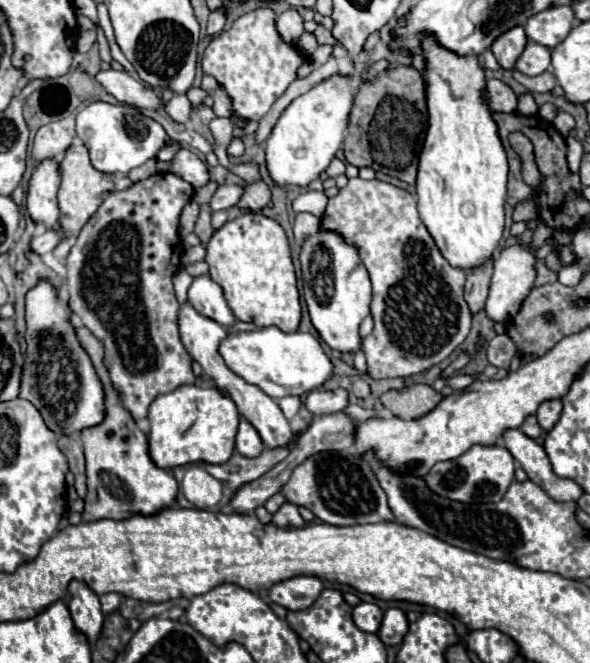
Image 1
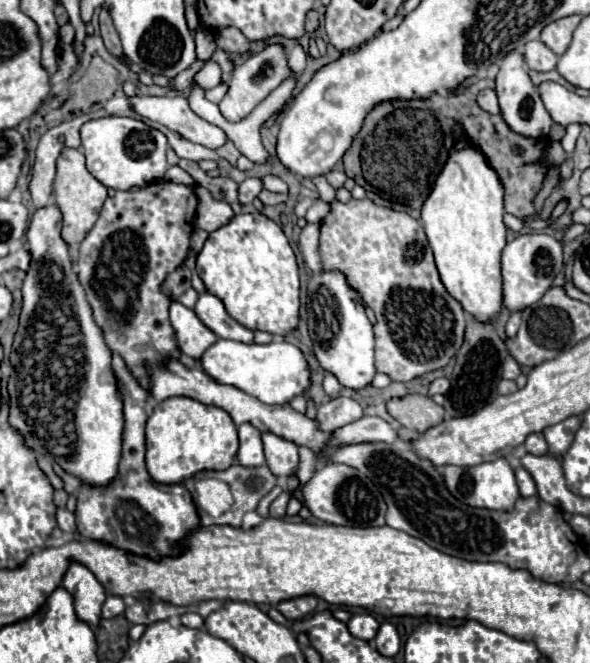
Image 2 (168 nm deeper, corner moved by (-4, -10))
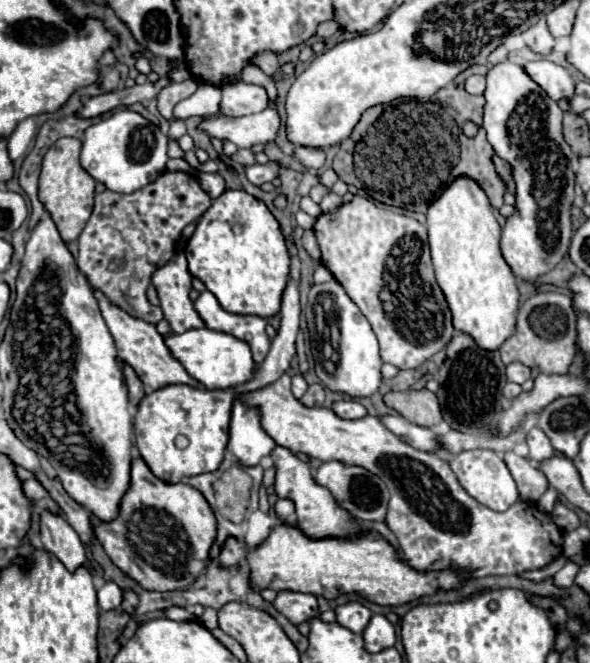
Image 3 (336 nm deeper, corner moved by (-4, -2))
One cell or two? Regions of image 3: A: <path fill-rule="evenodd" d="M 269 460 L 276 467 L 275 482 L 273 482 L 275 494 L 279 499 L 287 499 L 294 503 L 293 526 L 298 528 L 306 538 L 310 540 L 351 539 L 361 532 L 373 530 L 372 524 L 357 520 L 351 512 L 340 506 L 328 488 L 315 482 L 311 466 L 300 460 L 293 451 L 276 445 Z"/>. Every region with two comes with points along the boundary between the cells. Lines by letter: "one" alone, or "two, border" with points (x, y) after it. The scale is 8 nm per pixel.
A: one

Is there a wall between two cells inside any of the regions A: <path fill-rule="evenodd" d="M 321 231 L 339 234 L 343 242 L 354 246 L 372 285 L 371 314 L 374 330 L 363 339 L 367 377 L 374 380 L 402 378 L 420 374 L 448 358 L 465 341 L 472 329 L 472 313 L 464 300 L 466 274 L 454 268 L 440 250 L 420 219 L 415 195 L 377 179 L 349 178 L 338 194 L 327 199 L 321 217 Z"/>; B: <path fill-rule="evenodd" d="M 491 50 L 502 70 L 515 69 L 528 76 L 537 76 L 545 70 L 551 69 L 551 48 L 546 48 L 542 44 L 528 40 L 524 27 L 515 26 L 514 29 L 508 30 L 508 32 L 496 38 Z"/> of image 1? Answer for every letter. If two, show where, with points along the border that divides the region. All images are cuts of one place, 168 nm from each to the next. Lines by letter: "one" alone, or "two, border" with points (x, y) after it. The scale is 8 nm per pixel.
A: one
B: two, border (528, 40), (515, 61), (515, 68)

